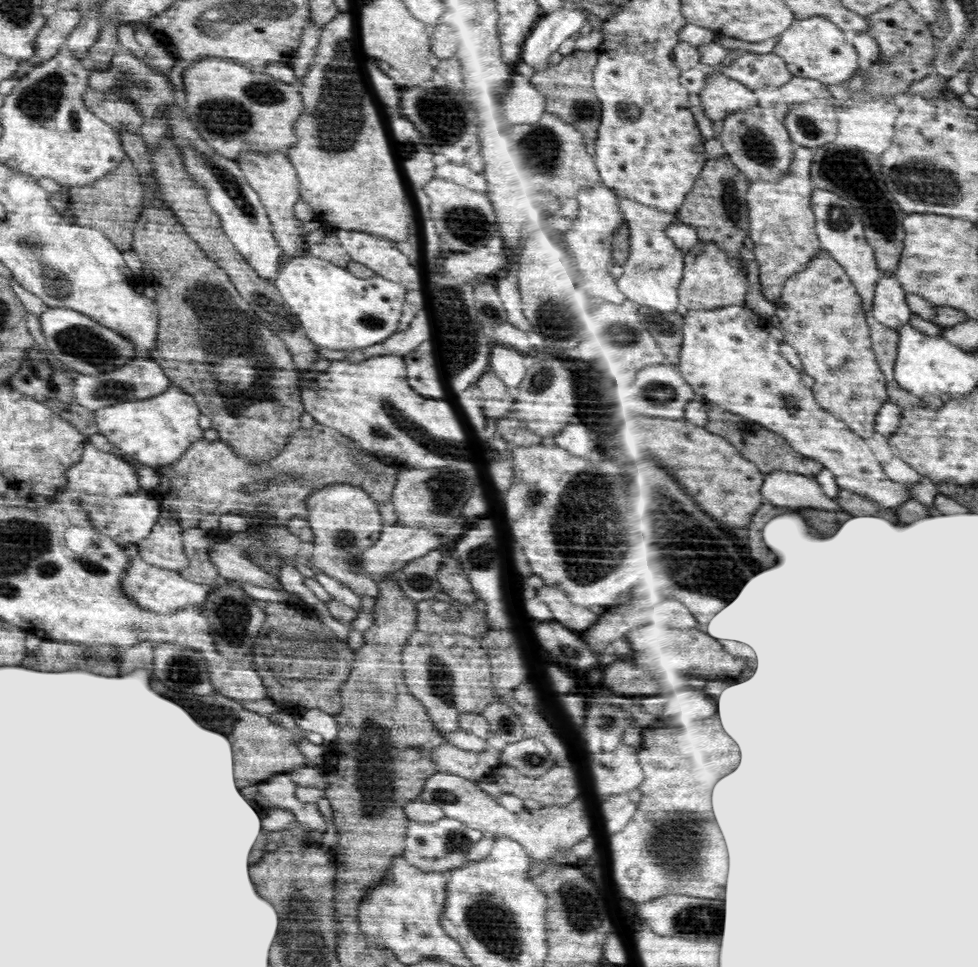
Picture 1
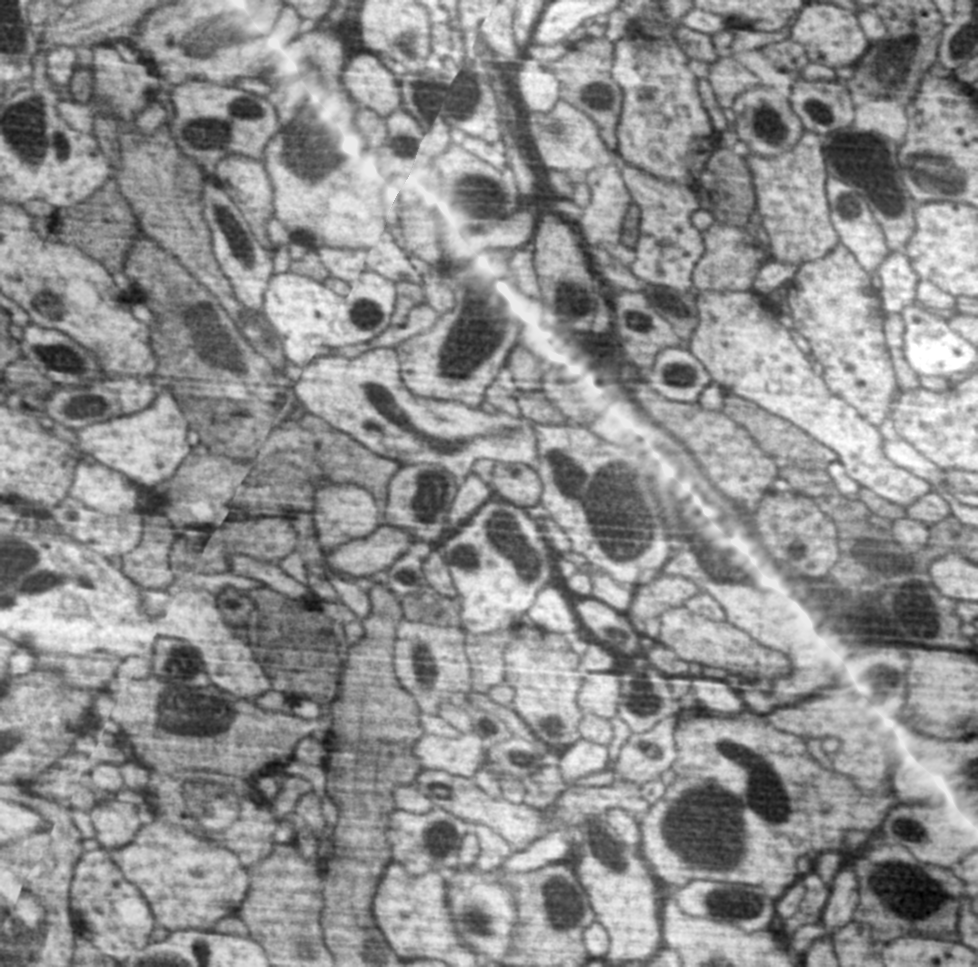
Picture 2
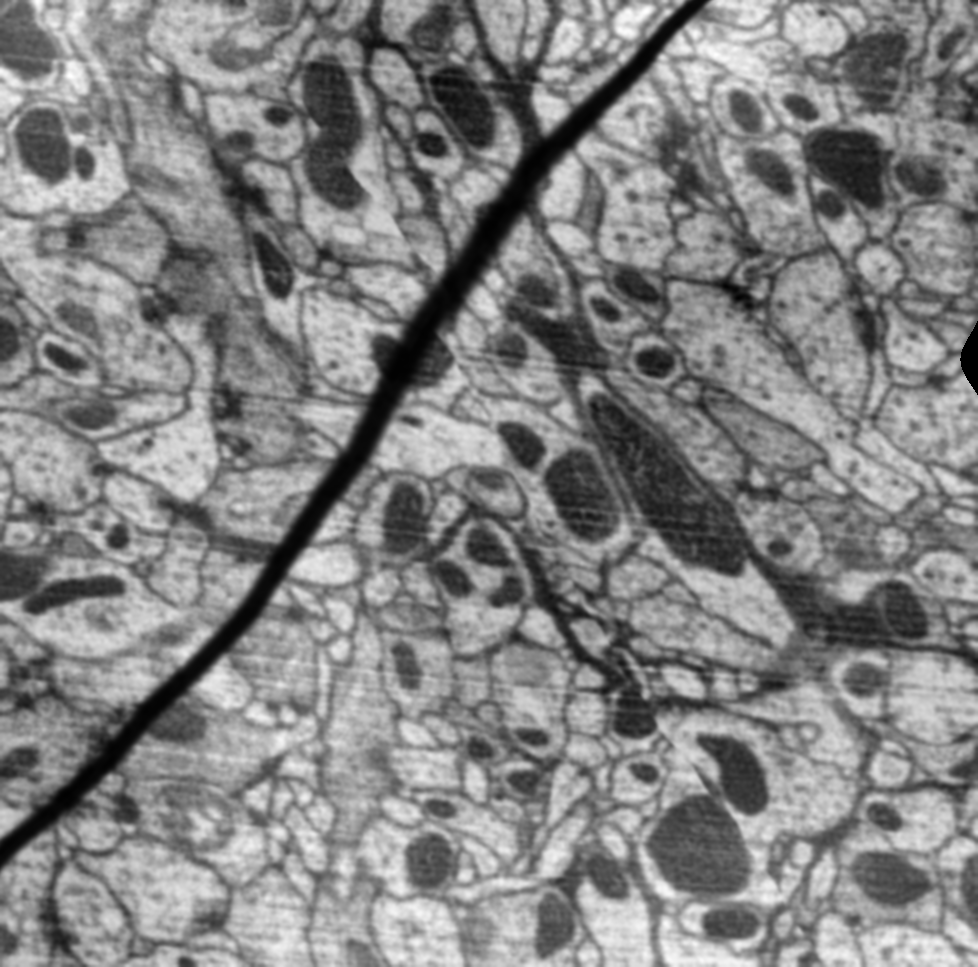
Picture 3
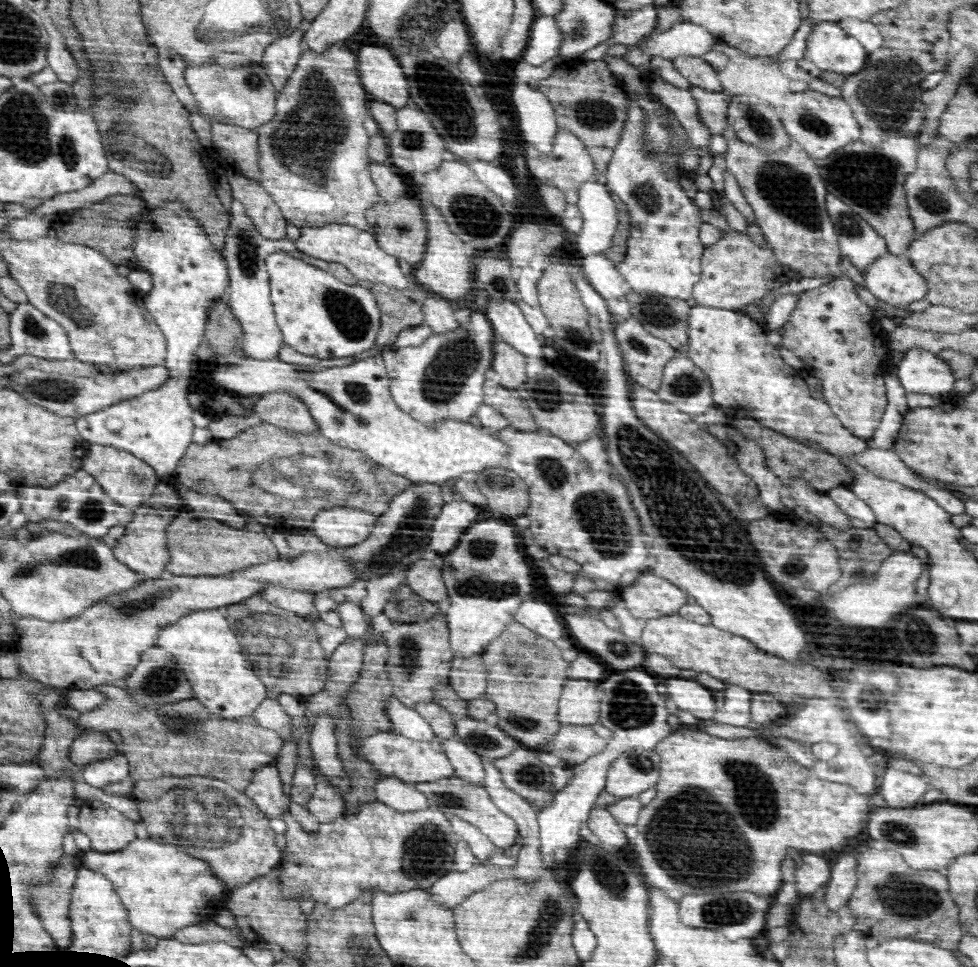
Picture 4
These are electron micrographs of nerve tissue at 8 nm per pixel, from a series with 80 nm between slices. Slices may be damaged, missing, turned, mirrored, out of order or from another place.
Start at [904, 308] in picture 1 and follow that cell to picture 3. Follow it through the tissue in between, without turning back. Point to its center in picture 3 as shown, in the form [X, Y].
[879, 266]

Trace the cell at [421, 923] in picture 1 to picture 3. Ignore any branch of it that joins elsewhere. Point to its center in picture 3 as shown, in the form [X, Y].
[419, 937]

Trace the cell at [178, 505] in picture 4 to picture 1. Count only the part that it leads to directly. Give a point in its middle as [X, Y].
[163, 549]

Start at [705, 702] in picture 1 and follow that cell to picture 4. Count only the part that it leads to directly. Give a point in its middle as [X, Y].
[693, 697]

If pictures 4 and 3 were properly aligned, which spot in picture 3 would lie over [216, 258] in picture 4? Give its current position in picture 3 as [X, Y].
[244, 288]

